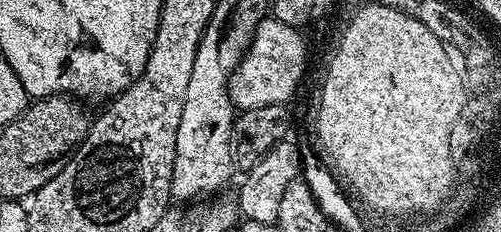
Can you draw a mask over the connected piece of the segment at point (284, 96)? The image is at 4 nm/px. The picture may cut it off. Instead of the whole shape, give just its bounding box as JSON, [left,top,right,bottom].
[229,19,305,110]

